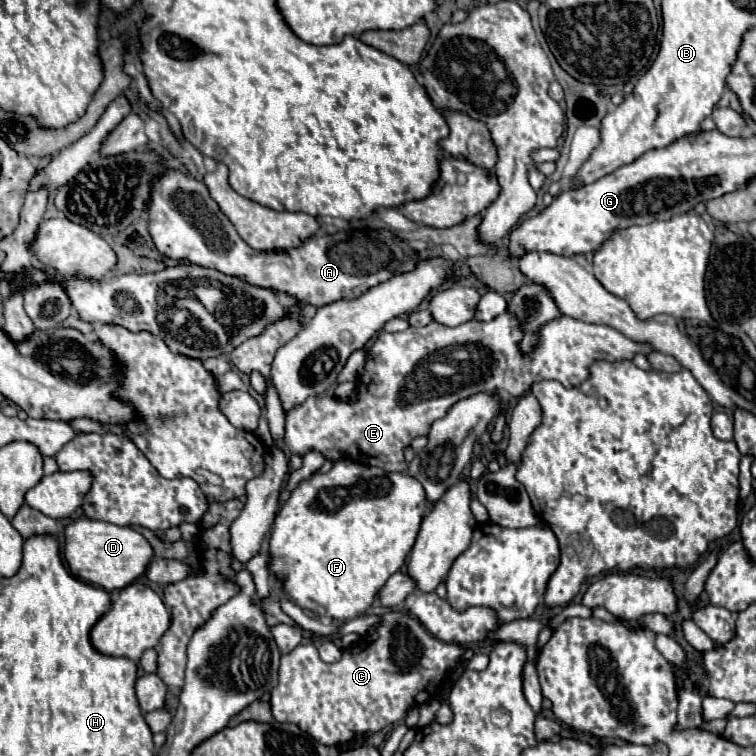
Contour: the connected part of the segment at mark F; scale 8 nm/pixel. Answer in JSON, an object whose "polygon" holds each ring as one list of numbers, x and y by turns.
{"polygon":[[337,461,331,471,315,473,309,481,299,483,291,499,279,509,269,539,271,571,285,579,283,587,301,609,345,621,361,617,373,605,385,581,405,563,427,507,425,489,409,473,387,473,357,461]]}

